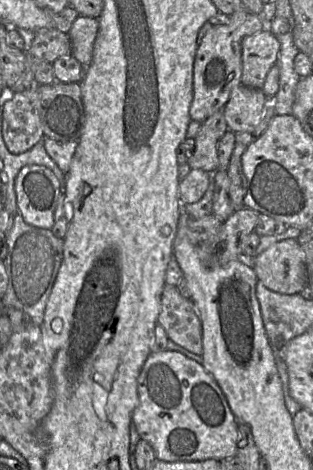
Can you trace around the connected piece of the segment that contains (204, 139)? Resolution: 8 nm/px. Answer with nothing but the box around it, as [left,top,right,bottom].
[188,109,228,172]

